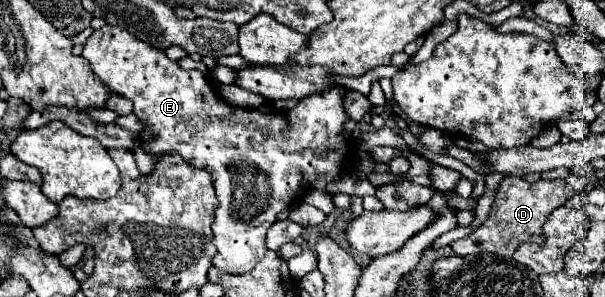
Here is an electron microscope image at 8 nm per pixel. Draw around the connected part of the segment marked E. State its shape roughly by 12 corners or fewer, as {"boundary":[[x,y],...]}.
{"boundary":[[104,24],[82,56],[146,150],[212,174],[214,266],[250,272],[298,192],[348,168],[342,94],[230,106]]}

